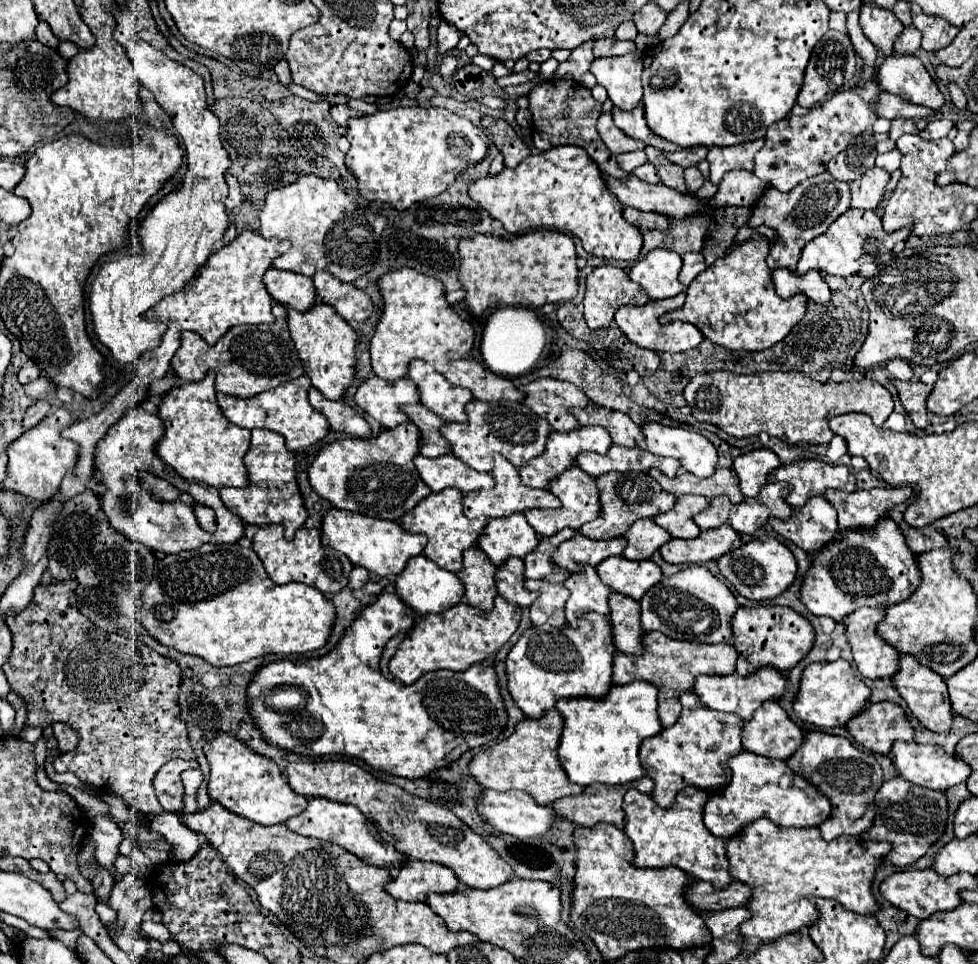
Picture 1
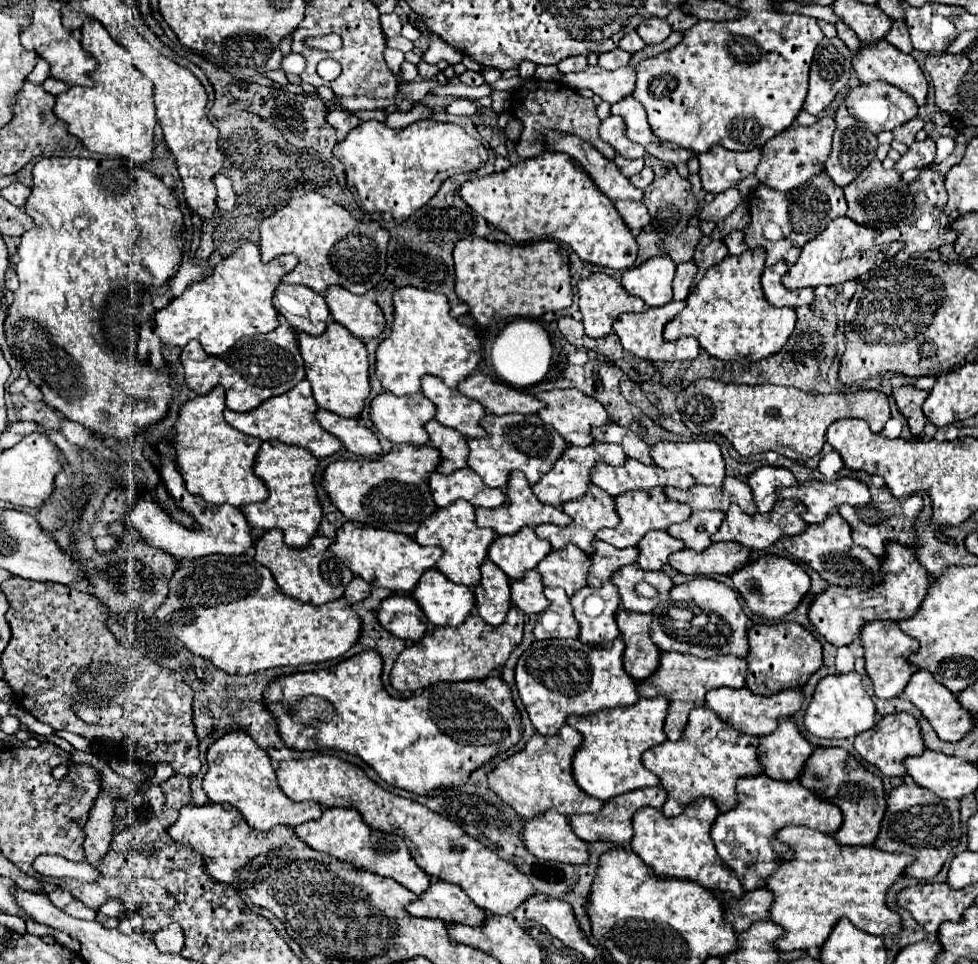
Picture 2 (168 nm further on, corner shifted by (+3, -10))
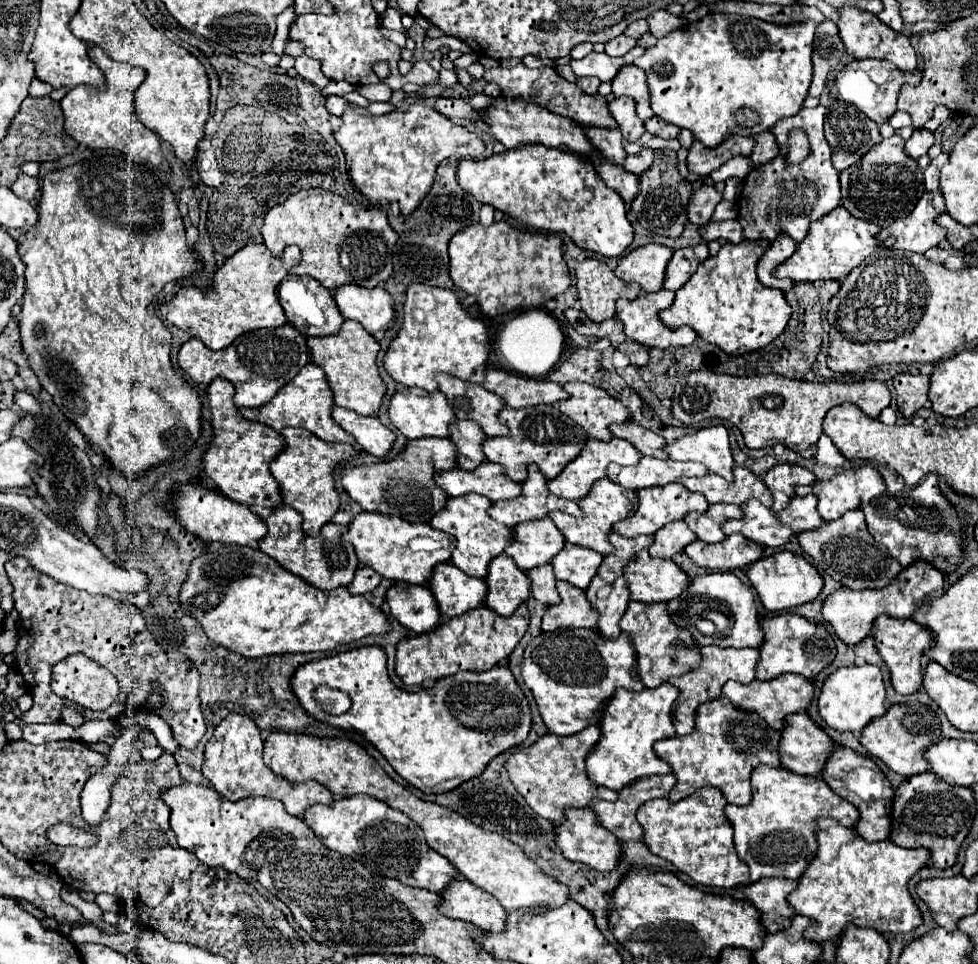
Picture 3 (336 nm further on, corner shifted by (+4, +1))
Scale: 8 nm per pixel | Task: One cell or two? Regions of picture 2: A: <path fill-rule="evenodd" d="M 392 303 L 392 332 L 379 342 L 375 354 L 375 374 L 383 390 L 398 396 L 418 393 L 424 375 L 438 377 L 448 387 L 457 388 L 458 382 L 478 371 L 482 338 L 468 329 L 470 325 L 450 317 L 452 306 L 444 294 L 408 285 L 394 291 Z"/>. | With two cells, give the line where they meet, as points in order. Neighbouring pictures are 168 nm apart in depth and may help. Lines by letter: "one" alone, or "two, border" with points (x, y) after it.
A: one

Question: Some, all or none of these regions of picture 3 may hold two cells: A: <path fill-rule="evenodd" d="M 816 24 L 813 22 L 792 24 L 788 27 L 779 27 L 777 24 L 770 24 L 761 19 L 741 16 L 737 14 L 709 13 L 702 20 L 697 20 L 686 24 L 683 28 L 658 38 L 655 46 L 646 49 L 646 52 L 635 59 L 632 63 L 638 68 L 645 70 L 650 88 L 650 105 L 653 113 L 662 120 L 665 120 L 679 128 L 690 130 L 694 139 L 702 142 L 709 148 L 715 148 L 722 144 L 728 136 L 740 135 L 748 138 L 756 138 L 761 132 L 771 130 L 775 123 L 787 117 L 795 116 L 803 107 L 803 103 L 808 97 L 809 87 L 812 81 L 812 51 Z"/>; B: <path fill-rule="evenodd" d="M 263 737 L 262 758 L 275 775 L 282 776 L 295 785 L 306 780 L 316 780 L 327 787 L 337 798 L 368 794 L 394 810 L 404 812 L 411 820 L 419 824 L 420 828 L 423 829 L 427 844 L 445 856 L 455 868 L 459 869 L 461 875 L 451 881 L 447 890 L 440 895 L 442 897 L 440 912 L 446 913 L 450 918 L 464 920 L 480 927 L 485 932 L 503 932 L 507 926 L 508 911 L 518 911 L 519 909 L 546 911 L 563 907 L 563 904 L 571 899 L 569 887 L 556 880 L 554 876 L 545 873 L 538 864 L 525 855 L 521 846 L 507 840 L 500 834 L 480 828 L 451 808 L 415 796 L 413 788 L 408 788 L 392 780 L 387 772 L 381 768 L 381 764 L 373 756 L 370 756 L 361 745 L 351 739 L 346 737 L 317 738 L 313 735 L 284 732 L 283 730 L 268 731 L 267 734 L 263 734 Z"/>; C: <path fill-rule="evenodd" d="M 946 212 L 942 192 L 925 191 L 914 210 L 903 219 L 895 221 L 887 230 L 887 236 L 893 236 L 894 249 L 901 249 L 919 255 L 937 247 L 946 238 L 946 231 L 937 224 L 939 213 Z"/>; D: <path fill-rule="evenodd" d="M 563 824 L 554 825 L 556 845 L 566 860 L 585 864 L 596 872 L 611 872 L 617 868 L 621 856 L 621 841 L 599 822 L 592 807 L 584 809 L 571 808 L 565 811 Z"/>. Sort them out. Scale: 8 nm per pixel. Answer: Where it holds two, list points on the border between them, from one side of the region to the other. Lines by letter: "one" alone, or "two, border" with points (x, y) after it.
A: one
B: two, border (461, 876), (488, 891), (508, 910)
C: one
D: one

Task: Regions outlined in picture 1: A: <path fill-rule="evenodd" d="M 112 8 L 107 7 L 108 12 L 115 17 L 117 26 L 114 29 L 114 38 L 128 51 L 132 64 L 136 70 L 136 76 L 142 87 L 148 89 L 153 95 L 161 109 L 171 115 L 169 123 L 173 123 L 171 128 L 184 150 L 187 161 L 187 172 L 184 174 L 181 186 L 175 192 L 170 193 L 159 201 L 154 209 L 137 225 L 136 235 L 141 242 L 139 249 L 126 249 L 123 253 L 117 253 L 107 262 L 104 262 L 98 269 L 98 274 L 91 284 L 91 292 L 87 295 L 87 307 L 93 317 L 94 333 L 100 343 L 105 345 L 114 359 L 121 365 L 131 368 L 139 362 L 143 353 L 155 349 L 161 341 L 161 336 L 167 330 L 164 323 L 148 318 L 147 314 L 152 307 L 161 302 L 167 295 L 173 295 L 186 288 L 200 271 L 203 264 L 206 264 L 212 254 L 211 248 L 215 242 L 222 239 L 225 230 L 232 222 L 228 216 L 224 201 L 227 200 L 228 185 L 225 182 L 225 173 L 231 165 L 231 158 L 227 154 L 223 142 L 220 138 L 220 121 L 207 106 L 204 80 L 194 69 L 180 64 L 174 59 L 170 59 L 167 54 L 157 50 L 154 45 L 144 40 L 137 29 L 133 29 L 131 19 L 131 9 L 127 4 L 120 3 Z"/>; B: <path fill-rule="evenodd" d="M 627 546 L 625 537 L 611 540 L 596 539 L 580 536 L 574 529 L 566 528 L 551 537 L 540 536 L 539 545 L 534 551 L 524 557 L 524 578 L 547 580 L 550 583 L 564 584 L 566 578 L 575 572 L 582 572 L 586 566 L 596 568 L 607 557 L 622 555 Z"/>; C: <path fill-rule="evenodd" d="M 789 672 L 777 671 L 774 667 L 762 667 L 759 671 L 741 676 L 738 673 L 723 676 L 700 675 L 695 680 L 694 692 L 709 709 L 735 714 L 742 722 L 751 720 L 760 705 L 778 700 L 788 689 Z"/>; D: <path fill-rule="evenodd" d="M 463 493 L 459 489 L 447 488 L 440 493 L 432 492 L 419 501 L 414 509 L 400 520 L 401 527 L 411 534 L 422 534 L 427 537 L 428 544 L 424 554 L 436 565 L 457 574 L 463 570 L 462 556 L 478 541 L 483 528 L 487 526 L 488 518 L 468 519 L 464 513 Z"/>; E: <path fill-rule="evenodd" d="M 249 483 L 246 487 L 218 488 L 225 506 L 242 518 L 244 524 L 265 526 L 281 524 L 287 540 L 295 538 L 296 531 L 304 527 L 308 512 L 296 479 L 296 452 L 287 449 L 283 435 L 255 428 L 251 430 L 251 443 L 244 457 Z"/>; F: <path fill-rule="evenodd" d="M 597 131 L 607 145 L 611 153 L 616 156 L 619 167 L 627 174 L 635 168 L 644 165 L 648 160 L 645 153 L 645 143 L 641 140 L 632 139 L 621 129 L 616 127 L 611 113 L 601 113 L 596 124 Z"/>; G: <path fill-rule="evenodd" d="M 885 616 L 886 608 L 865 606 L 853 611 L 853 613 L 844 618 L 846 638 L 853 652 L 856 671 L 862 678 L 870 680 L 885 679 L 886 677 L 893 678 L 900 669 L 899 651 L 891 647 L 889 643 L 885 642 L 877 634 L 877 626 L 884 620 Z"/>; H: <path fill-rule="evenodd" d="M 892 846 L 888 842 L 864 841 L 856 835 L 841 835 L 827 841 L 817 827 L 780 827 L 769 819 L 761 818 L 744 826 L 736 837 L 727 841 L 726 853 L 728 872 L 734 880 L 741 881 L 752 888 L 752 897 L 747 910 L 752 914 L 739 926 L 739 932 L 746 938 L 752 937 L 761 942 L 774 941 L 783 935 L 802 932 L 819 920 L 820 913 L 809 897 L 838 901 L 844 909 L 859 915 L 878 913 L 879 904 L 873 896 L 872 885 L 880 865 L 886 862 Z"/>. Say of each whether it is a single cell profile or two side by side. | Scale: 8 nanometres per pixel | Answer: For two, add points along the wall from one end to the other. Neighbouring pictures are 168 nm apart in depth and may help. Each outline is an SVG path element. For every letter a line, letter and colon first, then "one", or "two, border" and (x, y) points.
A: one
B: two, border (576, 533), (565, 540), (553, 552), (551, 558), (572, 573)
C: one
D: one
E: one
F: two, border (643, 150), (631, 150), (615, 155)
G: one
H: one

